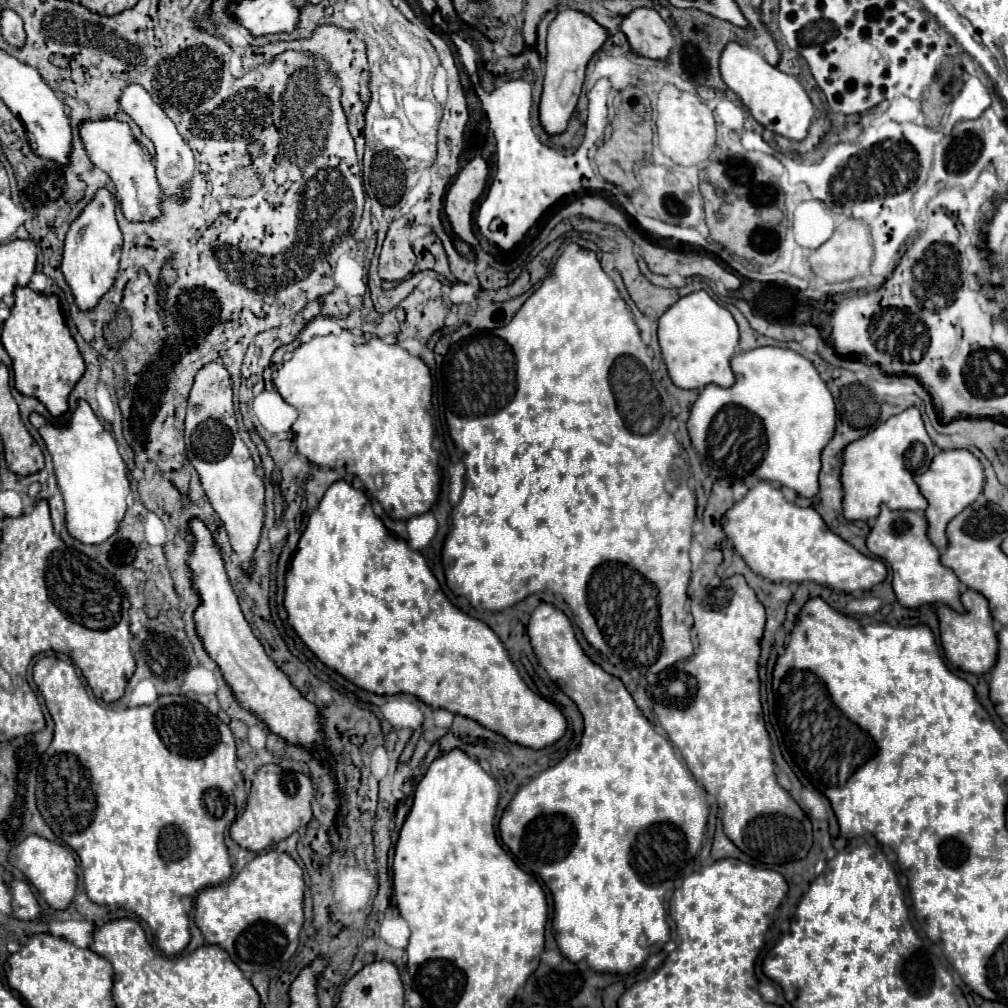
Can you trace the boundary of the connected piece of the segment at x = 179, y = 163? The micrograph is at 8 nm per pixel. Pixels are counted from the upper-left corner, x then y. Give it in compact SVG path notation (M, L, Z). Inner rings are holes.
M128 84L122 90L122 94L120 94L120 108L154 142L154 146L156 146L156 172L158 172L160 186L164 186L164 194L166 196L178 194L182 190L184 182L188 182L192 178L192 172L194 172L194 156L192 156L192 150L182 140L182 136L178 134L174 122L164 114L164 110L152 100L152 96L140 84Z

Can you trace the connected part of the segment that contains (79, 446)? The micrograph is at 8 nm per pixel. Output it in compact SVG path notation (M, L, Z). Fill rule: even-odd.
M80 400L66 424L50 422L40 414L30 414L30 422L52 454L54 474L66 504L66 528L70 536L82 544L102 544L118 530L130 494L126 464L118 452L114 436L104 430L90 404L84 400Z

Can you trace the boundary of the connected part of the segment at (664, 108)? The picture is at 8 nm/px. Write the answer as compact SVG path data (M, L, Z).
M666 84L658 94L656 110L658 110L656 118L658 146L668 158L672 158L676 164L682 166L694 166L710 156L716 140L716 128L714 128L716 122L712 110L698 98L698 94L682 92L676 86Z

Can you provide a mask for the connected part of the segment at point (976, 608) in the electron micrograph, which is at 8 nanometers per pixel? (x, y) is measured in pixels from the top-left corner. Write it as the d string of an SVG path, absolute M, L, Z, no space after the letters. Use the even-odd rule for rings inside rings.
M966 590L962 594L962 604L966 608L966 614L958 614L948 606L936 608L940 620L940 640L944 644L946 660L964 672L986 674L994 668L998 658L998 636L994 630L994 618L990 614L988 600L976 590Z

